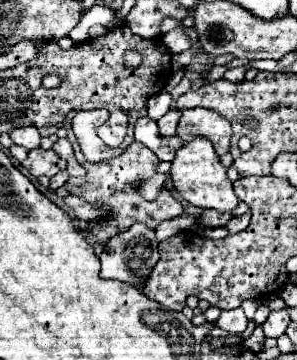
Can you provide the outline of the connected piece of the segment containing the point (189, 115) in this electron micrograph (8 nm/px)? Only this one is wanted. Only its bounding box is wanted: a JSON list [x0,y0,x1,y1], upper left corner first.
[178,108,232,156]

